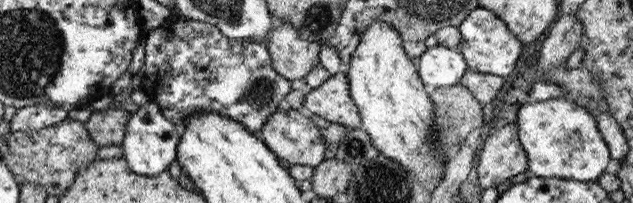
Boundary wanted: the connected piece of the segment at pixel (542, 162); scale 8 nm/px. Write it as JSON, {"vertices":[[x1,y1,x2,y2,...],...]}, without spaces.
{"vertices":[[548,99,542,102,524,104,517,111,517,127,520,143,528,158,529,175,543,178,573,179,579,182,597,181,607,170,612,168,613,160,607,143,604,141,596,118,581,106,571,101]]}

